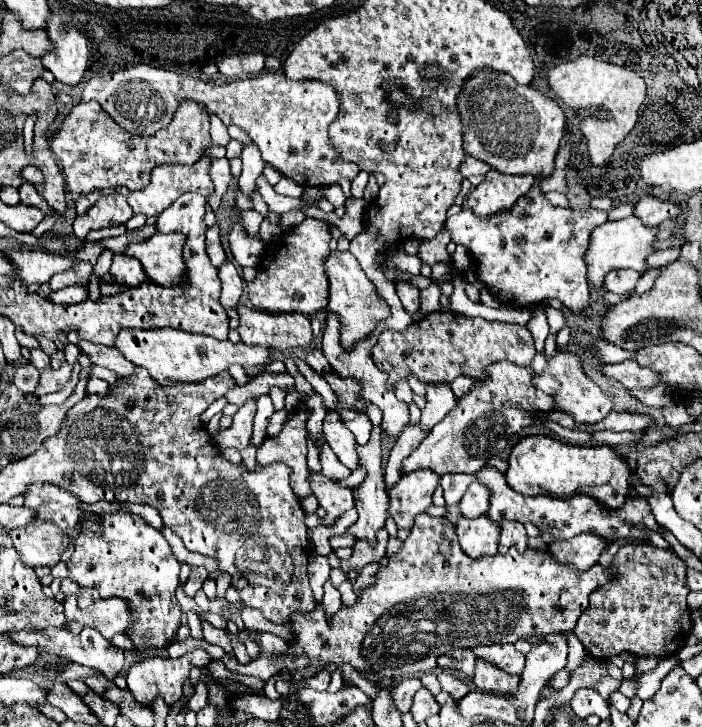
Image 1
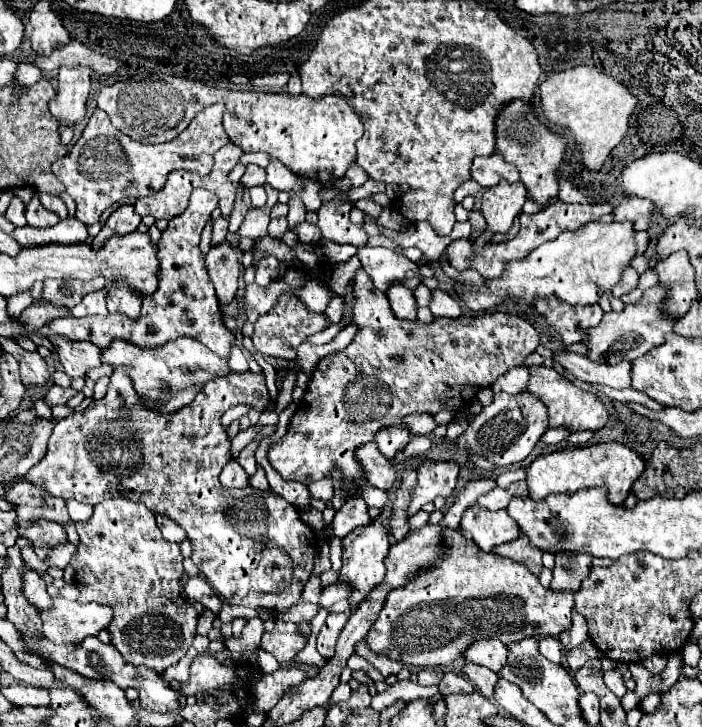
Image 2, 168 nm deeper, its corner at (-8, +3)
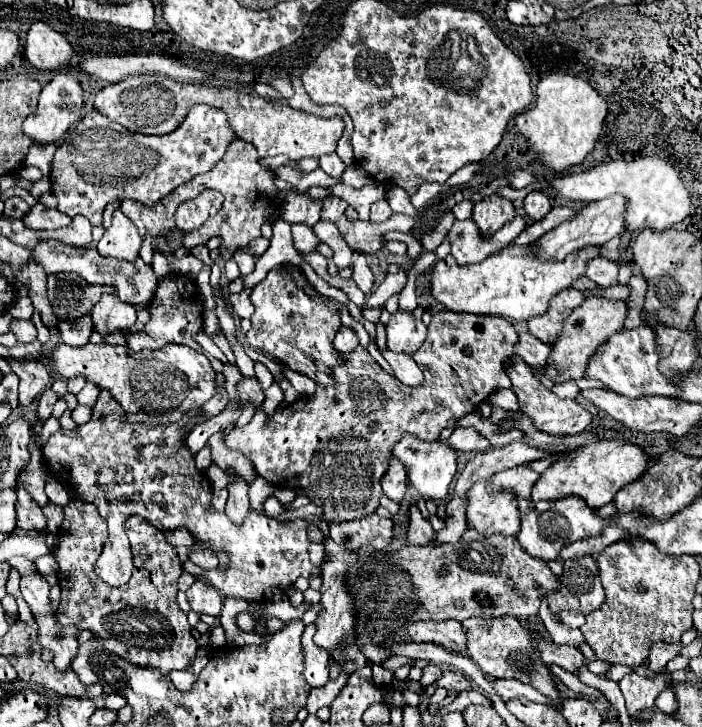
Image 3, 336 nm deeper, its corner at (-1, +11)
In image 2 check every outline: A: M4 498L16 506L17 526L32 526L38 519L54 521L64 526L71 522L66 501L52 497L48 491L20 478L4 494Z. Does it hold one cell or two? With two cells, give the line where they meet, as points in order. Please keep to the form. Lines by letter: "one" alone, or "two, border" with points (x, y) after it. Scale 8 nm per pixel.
A: one

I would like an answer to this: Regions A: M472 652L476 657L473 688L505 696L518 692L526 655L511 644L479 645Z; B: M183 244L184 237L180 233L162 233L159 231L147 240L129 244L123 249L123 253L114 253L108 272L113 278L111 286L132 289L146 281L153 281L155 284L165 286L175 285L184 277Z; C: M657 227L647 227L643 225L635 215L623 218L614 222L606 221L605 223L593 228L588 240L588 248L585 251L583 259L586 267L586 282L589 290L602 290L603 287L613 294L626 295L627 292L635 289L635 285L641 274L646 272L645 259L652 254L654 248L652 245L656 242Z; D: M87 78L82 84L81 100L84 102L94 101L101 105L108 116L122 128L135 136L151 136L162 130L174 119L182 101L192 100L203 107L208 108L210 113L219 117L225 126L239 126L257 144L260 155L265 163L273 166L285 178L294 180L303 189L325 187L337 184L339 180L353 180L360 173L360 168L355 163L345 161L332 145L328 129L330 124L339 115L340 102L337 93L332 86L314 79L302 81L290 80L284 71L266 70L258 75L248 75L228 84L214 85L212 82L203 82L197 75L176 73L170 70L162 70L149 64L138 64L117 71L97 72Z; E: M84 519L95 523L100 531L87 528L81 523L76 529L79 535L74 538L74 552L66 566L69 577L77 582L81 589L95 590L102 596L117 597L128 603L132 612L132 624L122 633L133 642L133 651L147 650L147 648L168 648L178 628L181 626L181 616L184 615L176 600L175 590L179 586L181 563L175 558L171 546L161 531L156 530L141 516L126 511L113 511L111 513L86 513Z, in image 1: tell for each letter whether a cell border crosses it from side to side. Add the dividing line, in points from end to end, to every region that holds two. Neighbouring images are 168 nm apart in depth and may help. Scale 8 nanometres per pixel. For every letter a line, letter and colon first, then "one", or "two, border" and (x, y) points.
A: two, border (476, 658), (485, 659), (507, 673), (519, 675)
B: two, border (122, 254), (126, 254), (138, 261), (146, 280)
C: two, border (641, 273), (630, 268), (612, 270), (605, 277), (604, 286)
D: one
E: one

